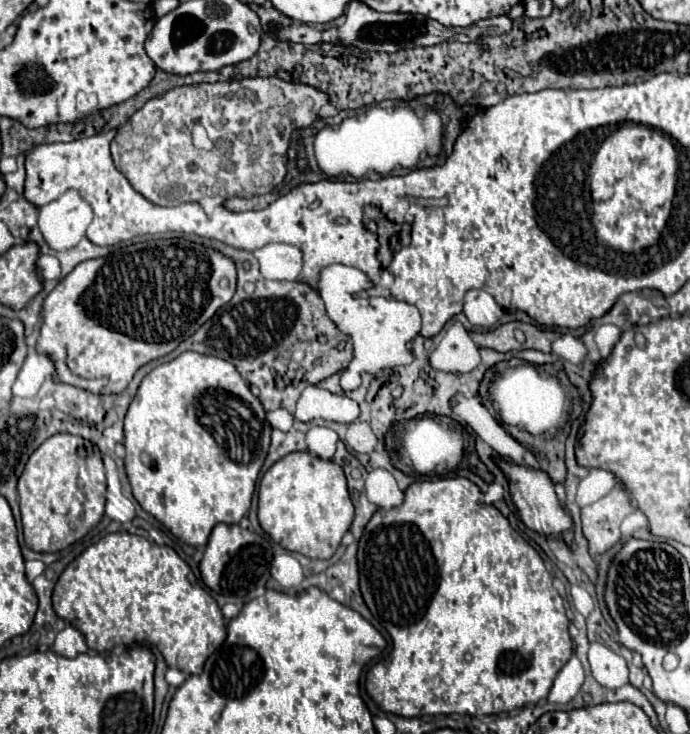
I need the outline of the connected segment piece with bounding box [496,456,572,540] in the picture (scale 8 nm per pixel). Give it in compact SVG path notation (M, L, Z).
M502 456L496 458L496 464L500 466L500 470L502 470L502 472L506 474L506 478L508 478L508 484L510 484L510 498L512 498L514 506L518 508L520 520L522 520L530 530L536 530L536 532L548 536L550 540L562 538L562 532L572 526L572 520L570 520L570 516L566 514L566 510L562 508L562 504L558 502L556 492L554 492L554 484L552 484L552 480L548 478L548 474L546 474L544 470L534 470L534 468L524 466L524 464L516 464L516 462L506 460L506 458L502 458Z

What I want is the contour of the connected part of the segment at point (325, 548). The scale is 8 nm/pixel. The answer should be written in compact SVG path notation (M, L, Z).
M292 452L280 458L260 479L258 488L258 522L262 530L278 542L282 548L290 552L304 554L308 558L328 560L340 546L342 536L348 532L352 524L354 508L348 496L348 488L344 484L344 472L340 466L330 460L320 460L310 452Z

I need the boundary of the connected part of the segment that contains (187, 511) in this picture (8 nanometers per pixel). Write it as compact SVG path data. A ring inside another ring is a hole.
M182 352L174 360L156 366L150 374L146 374L142 378L142 382L136 390L136 396L134 396L134 400L128 408L128 414L124 418L124 448L126 448L124 466L126 466L126 474L128 474L128 480L130 480L130 486L132 486L132 494L148 514L152 514L162 526L166 526L184 544L204 546L216 524L220 524L220 522L238 524L242 520L242 516L246 516L246 512L250 508L250 502L252 502L254 488L256 488L258 472L260 472L260 468L264 464L264 458L268 454L270 432L272 432L272 426L266 422L266 410L264 410L262 402L250 392L250 386L240 376L240 372L236 370L234 364L228 364L226 360L220 360L216 356L204 356L204 354L198 354L198 352Z

